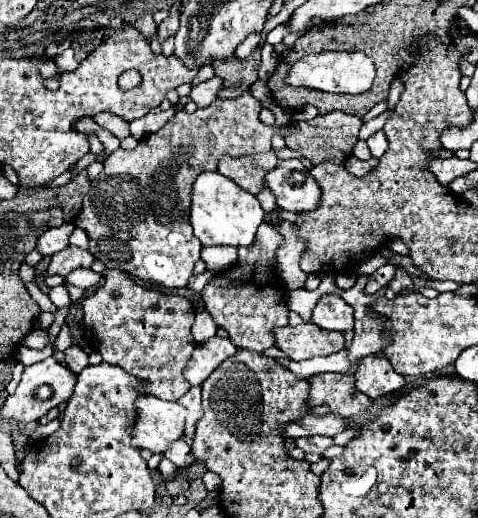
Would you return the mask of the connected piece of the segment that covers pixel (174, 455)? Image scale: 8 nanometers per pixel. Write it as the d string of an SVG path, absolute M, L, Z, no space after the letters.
M183 439L173 441L173 443L169 445L169 449L165 451L165 457L167 457L169 461L173 461L179 469L187 467L187 455L189 455L189 445L187 445Z

